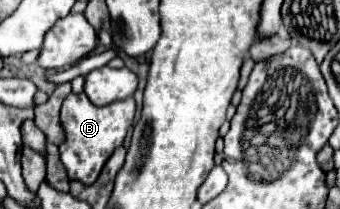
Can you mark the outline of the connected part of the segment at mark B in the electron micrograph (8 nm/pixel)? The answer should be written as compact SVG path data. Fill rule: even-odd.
M69 94L61 106L61 126L65 132L63 142L59 144L59 158L67 170L69 180L85 182L85 186L93 184L103 168L103 164L109 160L113 150L123 144L123 138L133 124L135 118L135 100L123 98L115 100L107 106L95 106L89 102L89 98L81 94Z

